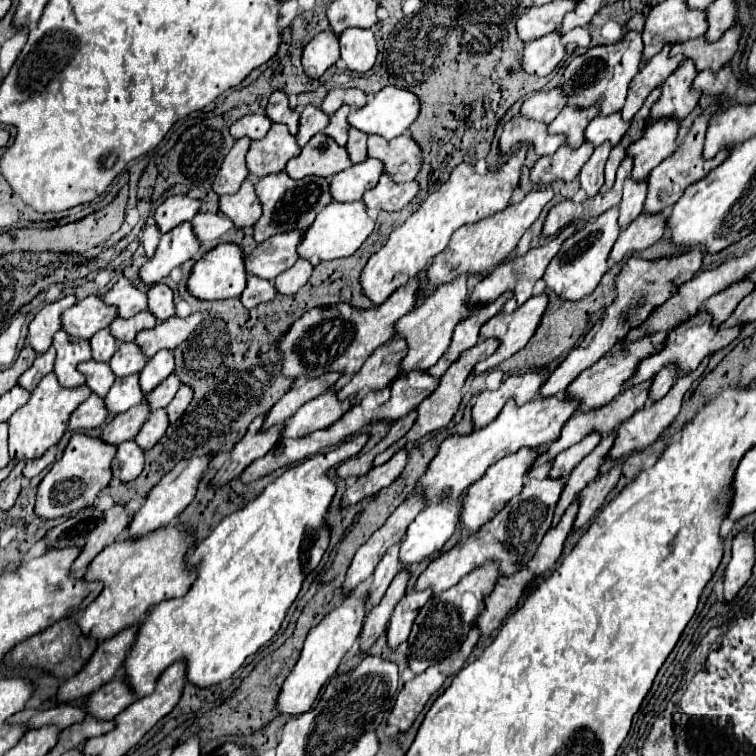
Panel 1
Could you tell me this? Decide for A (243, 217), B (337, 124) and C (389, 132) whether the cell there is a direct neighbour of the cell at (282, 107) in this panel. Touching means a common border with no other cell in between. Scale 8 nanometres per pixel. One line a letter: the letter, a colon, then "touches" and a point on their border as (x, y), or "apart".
A: apart
B: apart
C: apart

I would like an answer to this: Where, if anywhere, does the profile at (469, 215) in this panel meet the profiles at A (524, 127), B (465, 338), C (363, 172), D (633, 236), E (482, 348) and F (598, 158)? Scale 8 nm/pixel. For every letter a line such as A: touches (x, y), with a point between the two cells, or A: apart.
A: touches (516, 147)
B: apart
C: apart
D: apart
E: apart
F: apart

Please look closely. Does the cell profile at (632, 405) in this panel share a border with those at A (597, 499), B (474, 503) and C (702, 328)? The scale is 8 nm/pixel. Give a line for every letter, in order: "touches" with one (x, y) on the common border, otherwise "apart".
A: apart
B: touches (538, 456)
C: touches (637, 384)

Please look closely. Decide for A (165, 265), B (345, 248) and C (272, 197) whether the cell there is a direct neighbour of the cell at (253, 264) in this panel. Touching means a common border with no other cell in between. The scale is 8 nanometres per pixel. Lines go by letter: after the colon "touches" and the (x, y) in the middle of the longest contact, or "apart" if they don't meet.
A: apart
B: touches (298, 244)
C: touches (279, 233)

